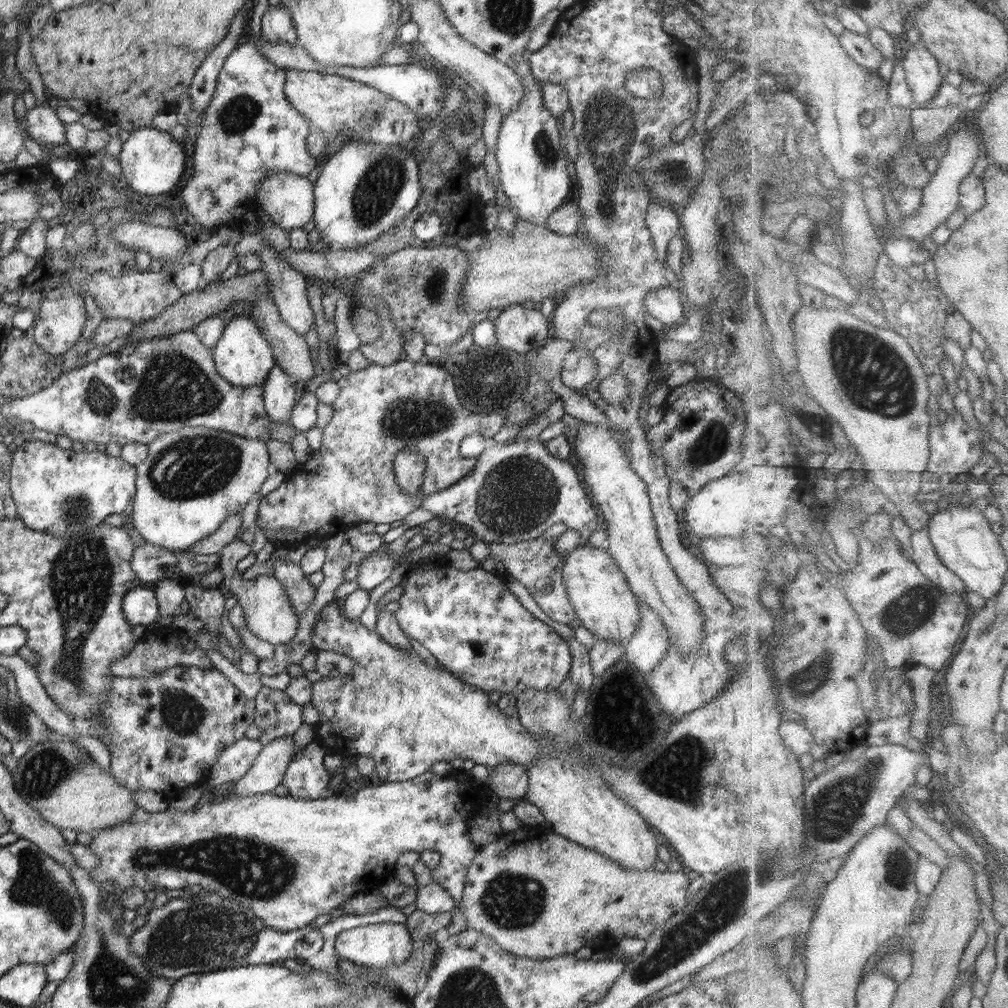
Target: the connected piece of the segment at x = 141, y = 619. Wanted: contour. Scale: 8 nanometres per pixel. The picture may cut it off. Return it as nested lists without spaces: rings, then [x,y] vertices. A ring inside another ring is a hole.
[[[140,585],[129,590],[123,598],[122,608],[124,616],[132,626],[147,627],[157,622],[159,604],[152,585]]]

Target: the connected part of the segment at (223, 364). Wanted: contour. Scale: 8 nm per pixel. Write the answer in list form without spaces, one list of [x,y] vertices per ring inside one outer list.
[[[238,316],[225,326],[220,340],[213,348],[213,361],[222,378],[236,386],[262,386],[268,373],[276,366],[273,350],[252,318]]]

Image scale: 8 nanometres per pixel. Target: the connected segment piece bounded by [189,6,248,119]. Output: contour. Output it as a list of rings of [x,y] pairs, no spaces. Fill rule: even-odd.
[[[245,9],[239,10],[235,14],[230,26],[227,28],[227,35],[221,40],[216,48],[210,51],[210,54],[202,61],[202,64],[196,69],[194,78],[189,86],[189,97],[191,100],[191,110],[198,112],[200,116],[205,116],[205,111],[214,96],[216,90],[217,78],[220,74],[224,62],[229,54],[238,46],[238,40],[244,32],[244,22],[246,18]]]

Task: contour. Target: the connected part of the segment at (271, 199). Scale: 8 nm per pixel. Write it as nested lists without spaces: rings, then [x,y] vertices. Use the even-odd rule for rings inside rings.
[[[288,172],[270,173],[260,182],[256,201],[262,220],[280,226],[286,231],[302,229],[314,218],[314,185],[307,177]]]

